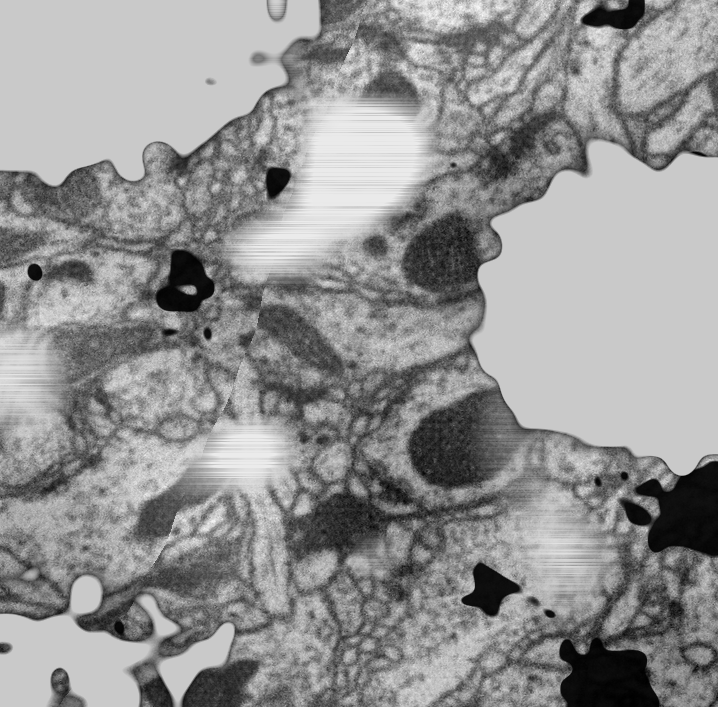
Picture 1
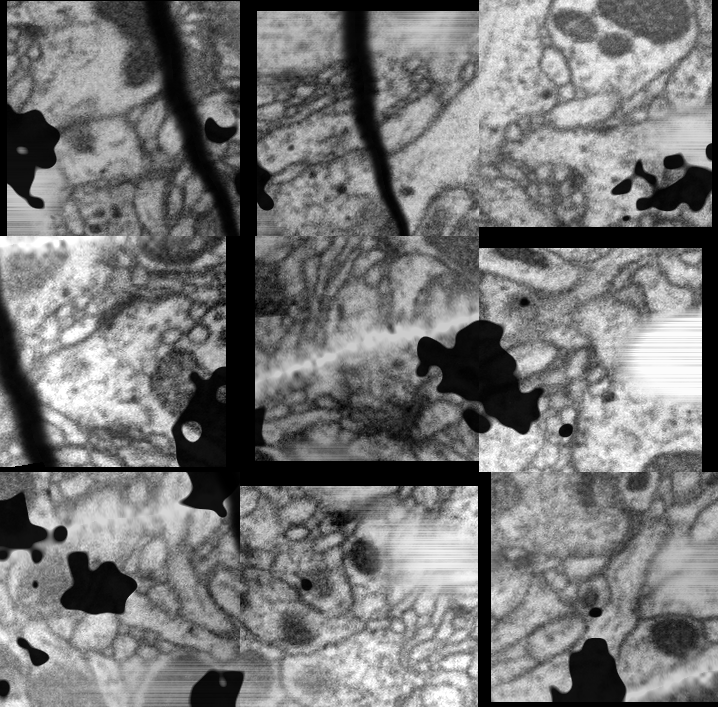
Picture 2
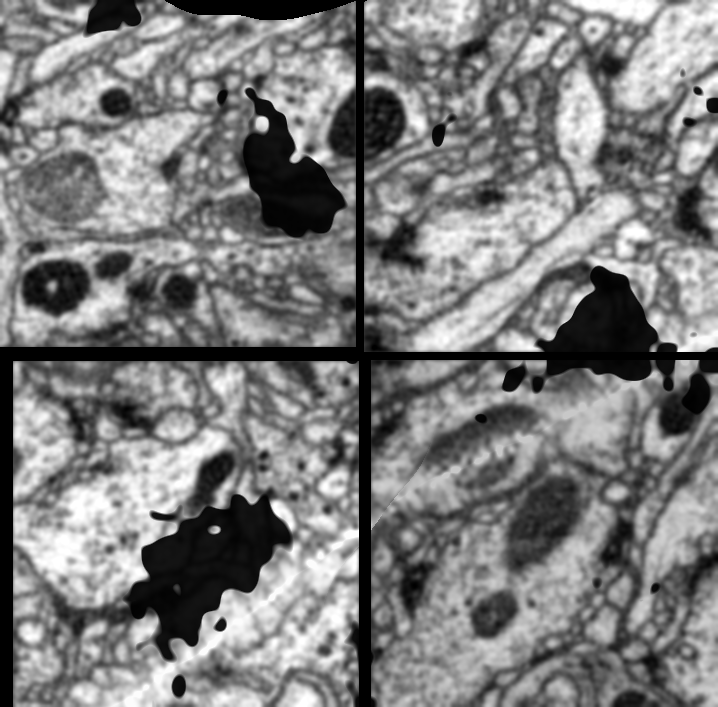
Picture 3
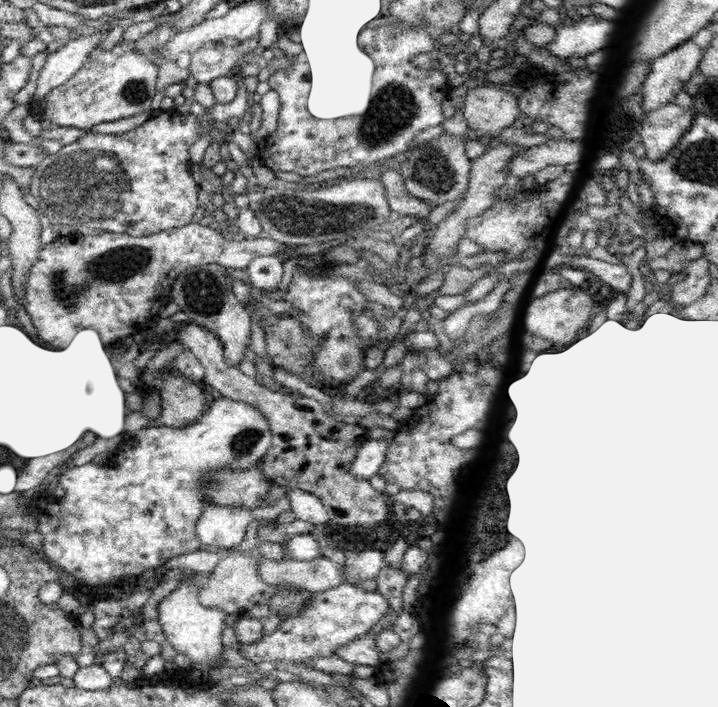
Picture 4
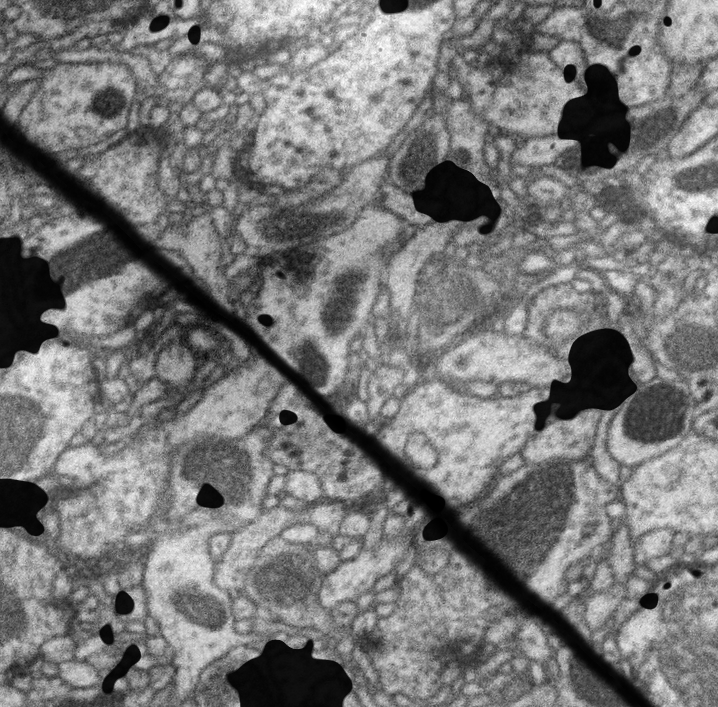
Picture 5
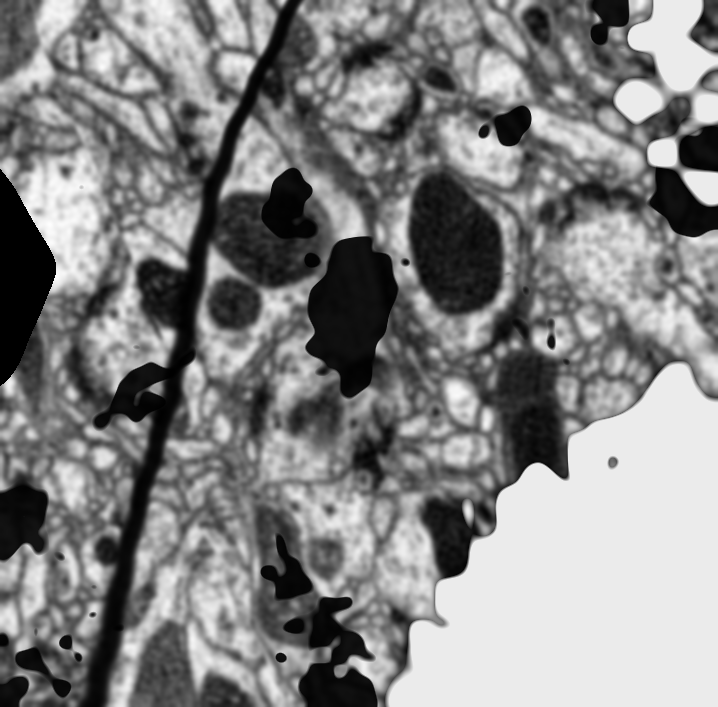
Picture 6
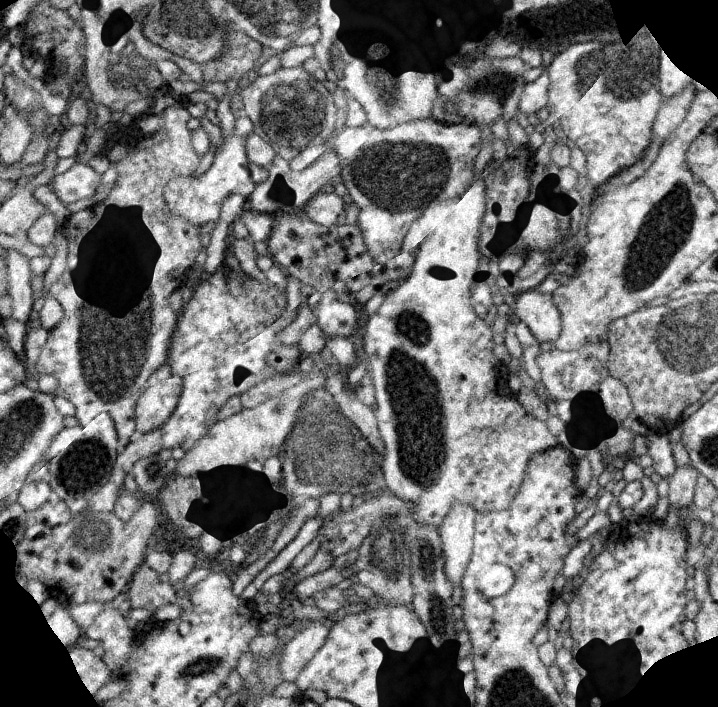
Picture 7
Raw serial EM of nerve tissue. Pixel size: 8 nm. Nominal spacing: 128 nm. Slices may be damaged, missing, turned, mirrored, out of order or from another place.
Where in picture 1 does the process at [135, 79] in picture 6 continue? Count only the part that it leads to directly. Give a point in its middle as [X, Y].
[590, 77]

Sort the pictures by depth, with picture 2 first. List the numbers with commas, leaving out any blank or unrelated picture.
2, 7, 5, 4, 3, 1, 6

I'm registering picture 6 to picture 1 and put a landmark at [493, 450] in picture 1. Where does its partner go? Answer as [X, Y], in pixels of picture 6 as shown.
[473, 231]

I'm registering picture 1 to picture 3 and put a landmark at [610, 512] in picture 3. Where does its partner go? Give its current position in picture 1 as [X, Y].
[592, 507]

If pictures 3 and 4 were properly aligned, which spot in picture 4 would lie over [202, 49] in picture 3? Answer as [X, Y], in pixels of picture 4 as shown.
[225, 45]

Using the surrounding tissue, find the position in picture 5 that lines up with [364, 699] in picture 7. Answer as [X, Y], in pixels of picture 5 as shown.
[549, 64]

